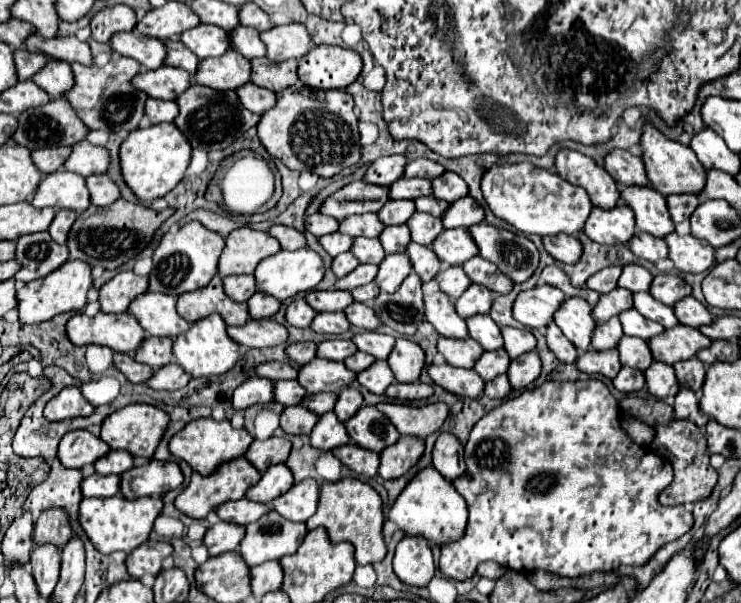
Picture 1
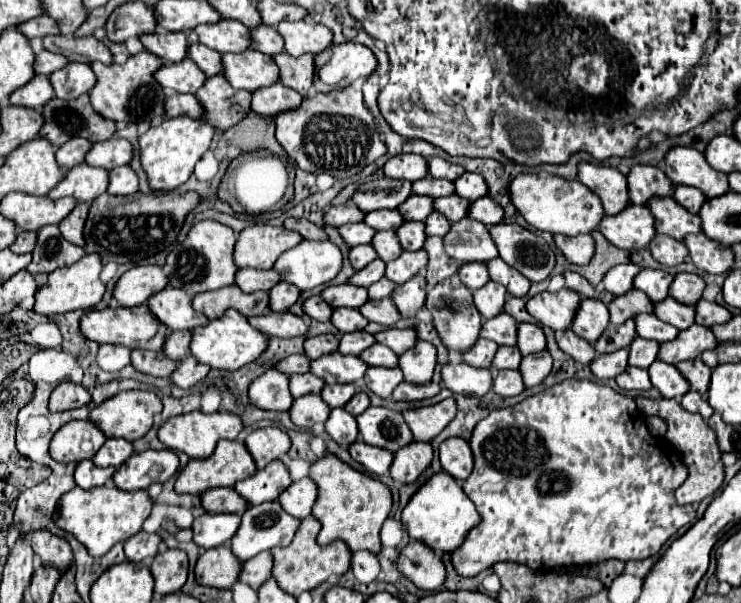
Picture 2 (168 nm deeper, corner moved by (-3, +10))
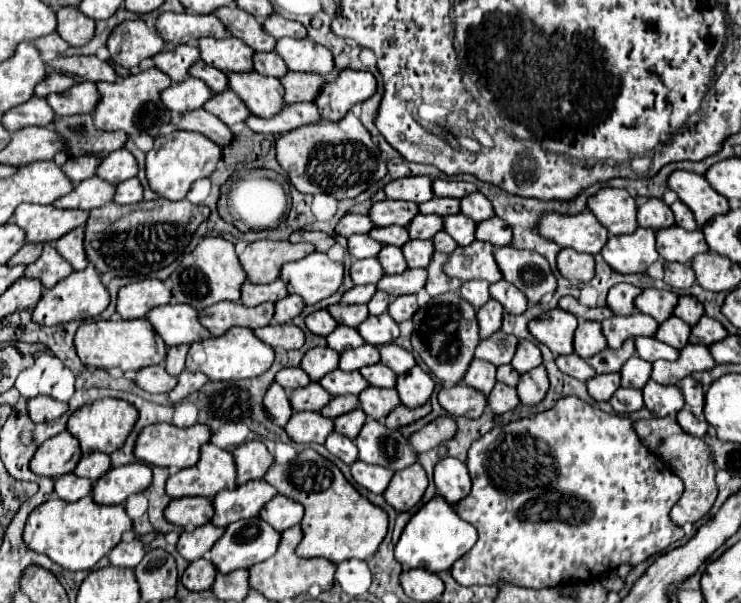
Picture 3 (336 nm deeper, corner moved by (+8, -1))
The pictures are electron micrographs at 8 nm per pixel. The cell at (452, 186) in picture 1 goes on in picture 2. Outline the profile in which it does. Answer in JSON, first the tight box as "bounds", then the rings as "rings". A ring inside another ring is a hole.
{"bounds":[454,171,488,201],"rings":[[[468,171],[454,181],[454,187],[456,187],[456,193],[458,193],[460,197],[468,199],[468,201],[474,201],[474,199],[478,199],[478,197],[484,197],[484,195],[488,193],[482,175],[478,175],[478,173],[468,173]]]}

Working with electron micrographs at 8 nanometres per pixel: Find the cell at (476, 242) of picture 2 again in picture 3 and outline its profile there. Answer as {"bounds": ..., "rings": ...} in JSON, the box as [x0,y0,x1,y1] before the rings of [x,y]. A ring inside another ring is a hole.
{"bounds":[445,242,501,284],"rings":[[[473,242],[469,248],[457,248],[445,266],[451,278],[467,280],[487,280],[489,284],[501,280],[501,270],[497,268],[493,246],[485,242]]]}

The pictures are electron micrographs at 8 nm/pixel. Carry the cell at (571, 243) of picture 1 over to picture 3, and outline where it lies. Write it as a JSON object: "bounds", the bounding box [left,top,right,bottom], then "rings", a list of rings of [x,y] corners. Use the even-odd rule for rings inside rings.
{"bounds":[557,248,595,282],"rings":[[[569,248],[561,250],[557,256],[557,266],[559,272],[567,280],[577,280],[577,282],[589,282],[595,276],[595,258],[589,254],[573,252]]]}

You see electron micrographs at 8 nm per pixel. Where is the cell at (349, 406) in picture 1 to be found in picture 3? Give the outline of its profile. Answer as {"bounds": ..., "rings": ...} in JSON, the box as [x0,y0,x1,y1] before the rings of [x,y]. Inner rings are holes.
{"bounds":[335,408,367,440],"rings":[[[357,408],[357,410],[353,410],[353,412],[347,412],[347,414],[343,414],[343,416],[337,416],[337,418],[335,418],[335,430],[337,430],[339,434],[355,440],[357,434],[361,432],[363,424],[365,424],[365,418],[367,418],[365,412],[363,412],[361,408]]]}

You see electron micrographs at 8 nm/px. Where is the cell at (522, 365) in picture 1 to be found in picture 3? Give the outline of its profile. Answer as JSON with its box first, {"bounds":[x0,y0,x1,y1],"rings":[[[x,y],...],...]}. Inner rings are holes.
{"bounds":[517,366,549,406],"rings":[[[537,366],[531,372],[523,374],[519,380],[519,386],[517,386],[521,404],[527,404],[527,406],[539,404],[545,398],[547,390],[549,390],[549,378],[547,378],[547,372],[543,366]]]}

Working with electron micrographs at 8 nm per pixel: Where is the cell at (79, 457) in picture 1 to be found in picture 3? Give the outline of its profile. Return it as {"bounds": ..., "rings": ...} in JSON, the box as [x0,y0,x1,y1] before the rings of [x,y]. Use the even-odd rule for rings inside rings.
{"bounds":[31,432,81,478],"rings":[[[61,432],[45,440],[37,448],[35,456],[31,458],[31,472],[39,476],[59,478],[63,474],[73,472],[79,458],[81,458],[79,442],[69,432]]]}

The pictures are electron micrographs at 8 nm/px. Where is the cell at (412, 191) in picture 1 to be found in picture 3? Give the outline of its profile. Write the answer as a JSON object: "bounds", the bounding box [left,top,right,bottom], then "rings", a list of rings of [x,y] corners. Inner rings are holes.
{"bounds":[419,198,461,216],"rings":[[[433,198],[425,204],[419,204],[421,214],[439,214],[439,216],[449,216],[461,212],[459,200],[457,198]]]}

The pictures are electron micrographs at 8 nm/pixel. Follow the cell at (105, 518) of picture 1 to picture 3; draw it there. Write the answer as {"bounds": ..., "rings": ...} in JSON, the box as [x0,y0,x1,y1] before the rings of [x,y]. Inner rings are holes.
{"bounds":[23,496,133,570],"rings":[[[85,496],[77,502],[51,498],[29,514],[23,540],[27,548],[49,556],[65,570],[91,570],[103,556],[107,556],[111,548],[121,542],[123,532],[131,530],[131,524],[133,522],[121,504],[101,506],[95,504],[91,496]]]}

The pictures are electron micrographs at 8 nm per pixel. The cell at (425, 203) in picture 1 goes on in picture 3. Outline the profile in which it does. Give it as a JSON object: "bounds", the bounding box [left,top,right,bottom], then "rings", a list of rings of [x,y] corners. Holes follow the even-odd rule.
{"bounds":[445,214,477,246],"rings":[[[463,214],[445,216],[445,232],[453,236],[459,246],[469,246],[475,240],[475,228],[477,224]]]}

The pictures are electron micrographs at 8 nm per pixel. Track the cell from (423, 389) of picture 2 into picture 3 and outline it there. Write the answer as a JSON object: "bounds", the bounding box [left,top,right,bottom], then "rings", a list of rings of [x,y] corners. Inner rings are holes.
{"bounds":[385,402,431,428],"rings":[[[429,402],[423,404],[423,406],[419,406],[419,408],[397,406],[397,408],[385,418],[385,424],[387,424],[389,428],[403,428],[403,426],[407,426],[407,424],[411,424],[411,422],[427,416],[429,412],[431,412],[431,404],[429,404]]]}

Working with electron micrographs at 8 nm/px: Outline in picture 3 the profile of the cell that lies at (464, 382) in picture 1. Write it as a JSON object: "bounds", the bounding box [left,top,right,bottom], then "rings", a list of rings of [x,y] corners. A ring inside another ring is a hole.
{"bounds":[439,384,487,418],"rings":[[[457,384],[453,388],[443,388],[439,392],[439,404],[451,416],[465,416],[465,418],[479,418],[487,406],[487,396],[469,388],[467,384]]]}

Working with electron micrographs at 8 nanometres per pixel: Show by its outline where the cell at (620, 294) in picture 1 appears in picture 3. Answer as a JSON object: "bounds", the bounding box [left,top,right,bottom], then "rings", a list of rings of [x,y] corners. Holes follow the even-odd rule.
{"bounds":[603,312,657,348],"rings":[[[635,312],[633,316],[613,316],[609,320],[603,320],[603,334],[609,342],[609,348],[621,348],[621,344],[627,338],[637,336],[655,336],[657,322],[641,312]]]}

